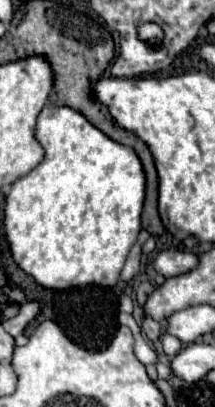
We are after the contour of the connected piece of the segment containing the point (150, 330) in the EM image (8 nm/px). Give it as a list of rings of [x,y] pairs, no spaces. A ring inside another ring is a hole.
[[[144,315],[144,319],[142,319],[142,333],[144,333],[150,341],[154,341],[154,339],[158,339],[158,337],[160,337],[160,331],[162,331],[160,323]]]

